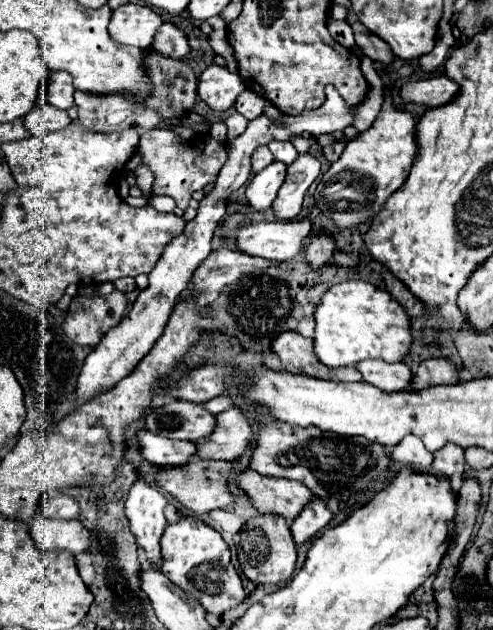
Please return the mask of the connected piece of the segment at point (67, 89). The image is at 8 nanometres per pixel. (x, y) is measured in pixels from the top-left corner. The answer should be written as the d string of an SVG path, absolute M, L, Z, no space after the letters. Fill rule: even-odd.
M66 71L50 73L50 77L46 79L46 101L48 101L48 105L66 111L74 105L72 95L74 95L72 77L68 77Z

